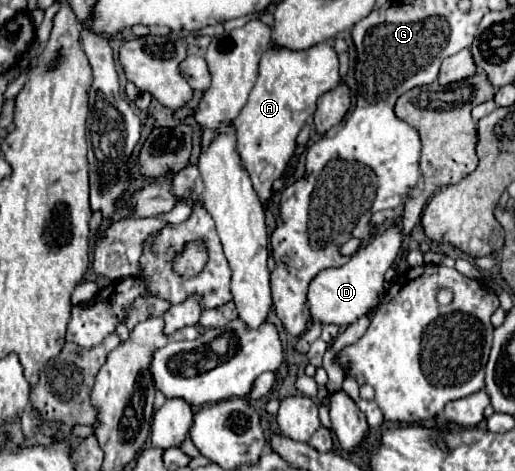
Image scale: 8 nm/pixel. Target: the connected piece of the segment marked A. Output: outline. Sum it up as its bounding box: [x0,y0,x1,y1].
[235,43,339,201]

